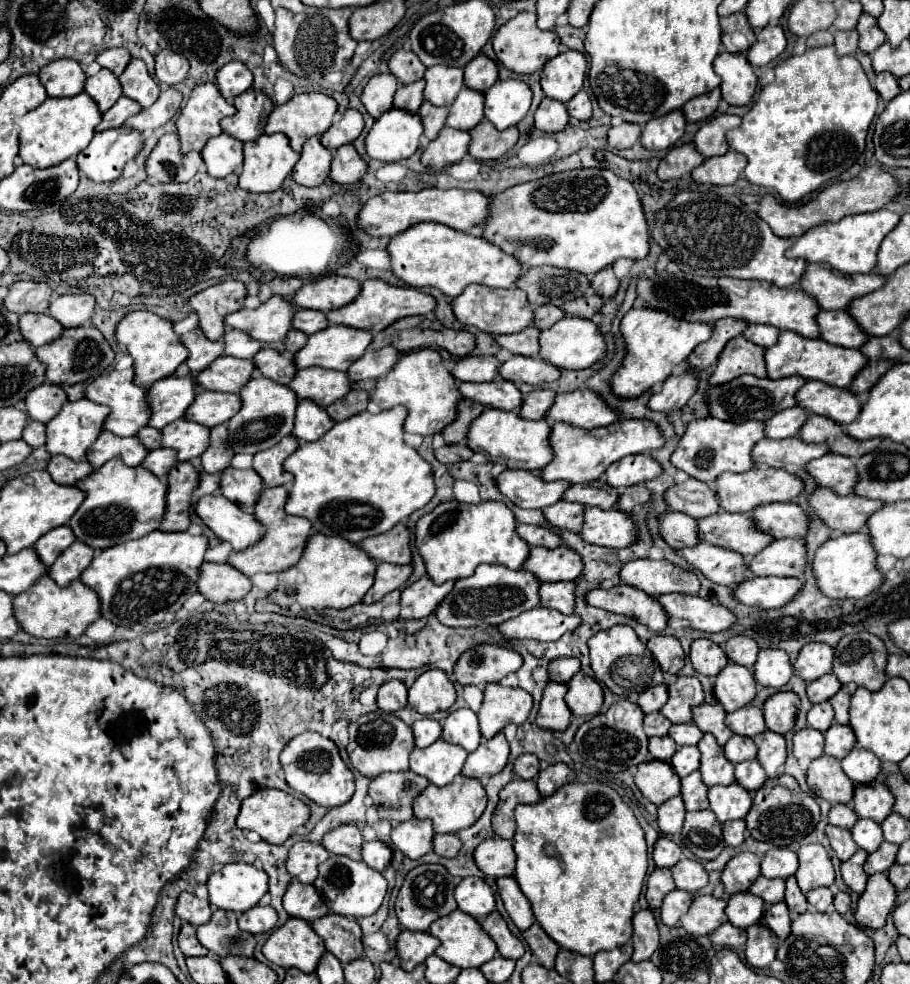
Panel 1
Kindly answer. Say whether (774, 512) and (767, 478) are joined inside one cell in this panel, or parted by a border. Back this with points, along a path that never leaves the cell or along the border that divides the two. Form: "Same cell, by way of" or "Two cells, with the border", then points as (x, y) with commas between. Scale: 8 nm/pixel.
Two cells, with the border (751, 515), (753, 514), (753, 511), (756, 511), (757, 507), (762, 507), (763, 505), (768, 505), (769, 503), (796, 501)

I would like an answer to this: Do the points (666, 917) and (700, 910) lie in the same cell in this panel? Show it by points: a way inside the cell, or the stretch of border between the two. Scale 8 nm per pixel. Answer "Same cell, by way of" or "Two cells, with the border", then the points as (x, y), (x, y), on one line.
Two cells, with the border (679, 925), (680, 918), (689, 910), (689, 907), (691, 906), (692, 900), (694, 899), (695, 895)

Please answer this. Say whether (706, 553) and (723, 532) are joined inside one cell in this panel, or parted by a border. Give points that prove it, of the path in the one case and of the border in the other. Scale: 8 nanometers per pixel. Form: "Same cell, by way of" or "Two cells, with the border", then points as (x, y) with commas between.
Two cells, with the border (702, 541), (719, 545), (719, 547), (724, 547), (725, 549), (738, 551), (747, 561)

